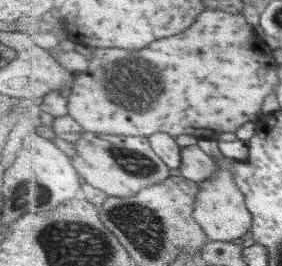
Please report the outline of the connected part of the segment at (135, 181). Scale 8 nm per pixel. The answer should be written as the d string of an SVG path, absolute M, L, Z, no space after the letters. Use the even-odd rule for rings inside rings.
M87 131L80 140L77 140L74 143L74 145L77 145L75 149L77 149L79 153L77 153L77 157L73 159L73 163L75 163L77 171L87 179L87 183L95 185L97 189L107 191L109 195L129 198L135 197L146 187L163 182L169 178L169 175L171 175L171 168L169 168L156 154L156 151L151 147L150 139L147 136L129 136L129 149L133 149L133 151L141 151L141 153L147 155L151 161L155 161L155 165L161 167L159 171L149 173L149 175L133 175L133 173L125 171L125 169L117 163L117 159L115 159L113 155L109 155L105 149L101 149L99 145L95 145L95 143L91 141L91 137L95 137L95 133Z

